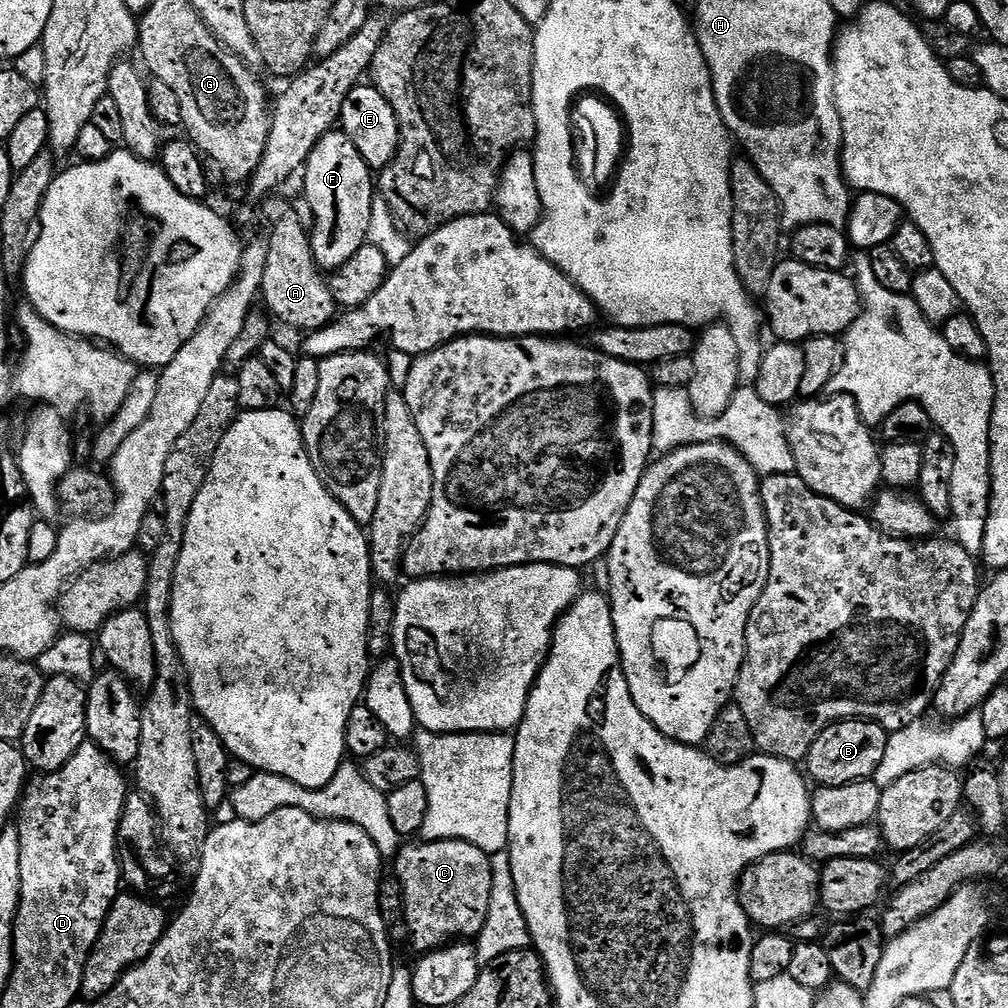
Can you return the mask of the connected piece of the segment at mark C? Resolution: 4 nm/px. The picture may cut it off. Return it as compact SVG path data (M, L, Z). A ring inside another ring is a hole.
M461 840L408 842L395 857L396 876L404 891L404 924L417 953L434 952L453 942L468 942L480 935L490 907L489 853Z

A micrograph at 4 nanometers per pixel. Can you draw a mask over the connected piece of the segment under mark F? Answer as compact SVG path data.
M333 130L324 135L318 142L318 146L310 154L307 164L302 169L303 176L304 190L302 190L302 196L309 200L312 211L310 224L312 253L316 259L316 265L321 270L333 272L346 264L350 258L354 257L354 254L358 253L358 250L368 243L370 210L374 199L374 172L368 167L344 131Z

